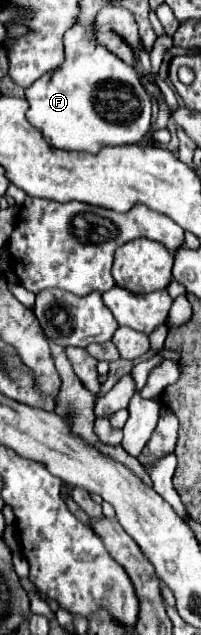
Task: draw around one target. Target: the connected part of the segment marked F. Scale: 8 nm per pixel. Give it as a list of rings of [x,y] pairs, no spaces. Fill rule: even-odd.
[[[72,26],[64,32],[64,64],[26,88],[30,124],[42,130],[50,146],[60,150],[96,154],[108,144],[136,144],[150,128],[152,98],[144,90],[136,70],[118,60],[104,46],[98,46],[92,40],[92,32],[94,26]]]

